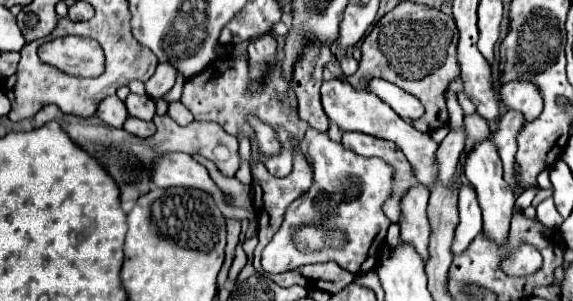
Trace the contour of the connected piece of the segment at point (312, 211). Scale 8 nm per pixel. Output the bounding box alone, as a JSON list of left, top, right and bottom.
[262,129,394,275]

